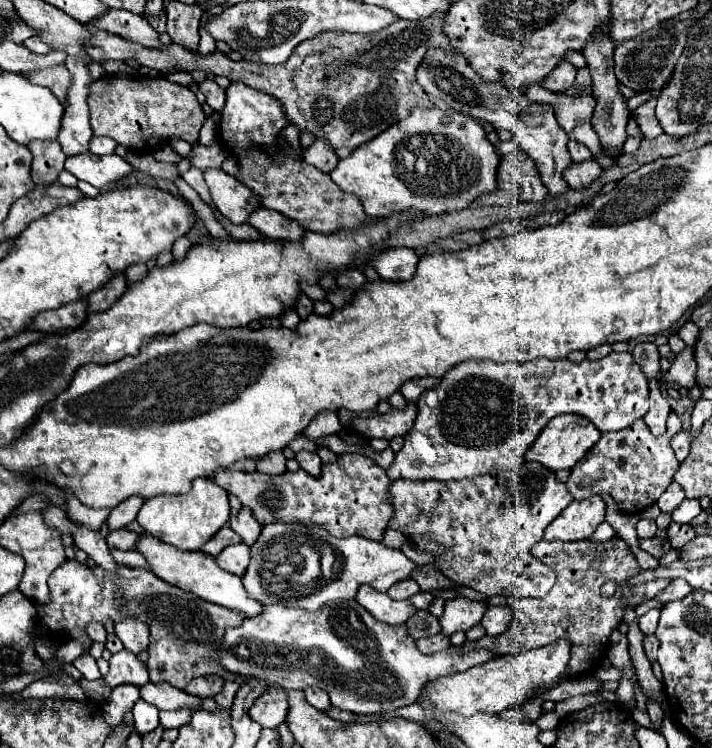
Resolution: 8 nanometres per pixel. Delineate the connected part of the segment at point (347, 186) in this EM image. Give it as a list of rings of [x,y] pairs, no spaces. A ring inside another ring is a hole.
[[[413,107],[405,121],[391,125],[359,149],[355,149],[349,157],[341,159],[337,169],[331,173],[331,179],[347,193],[353,193],[361,199],[365,213],[369,219],[383,219],[391,213],[399,213],[405,209],[425,213],[425,215],[443,215],[465,209],[483,193],[491,193],[497,189],[497,167],[499,155],[495,147],[487,141],[483,127],[453,109],[439,109],[439,107]]]

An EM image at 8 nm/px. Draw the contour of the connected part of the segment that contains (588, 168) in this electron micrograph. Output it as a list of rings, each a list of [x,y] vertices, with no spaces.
[[[583,161],[583,163],[573,163],[567,171],[565,171],[565,179],[569,181],[569,185],[577,191],[589,187],[591,183],[595,183],[599,179],[599,175],[603,173],[603,169],[599,167],[597,161]]]

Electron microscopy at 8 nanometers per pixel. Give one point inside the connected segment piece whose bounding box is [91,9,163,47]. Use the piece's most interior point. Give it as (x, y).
(135, 28)

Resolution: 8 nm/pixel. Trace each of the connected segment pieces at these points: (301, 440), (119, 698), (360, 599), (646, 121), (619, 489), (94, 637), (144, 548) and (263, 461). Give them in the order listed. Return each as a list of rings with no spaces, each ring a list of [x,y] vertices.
[[[305,435],[295,437],[287,447],[289,447],[289,449],[293,449],[295,453],[299,453],[299,451],[311,451],[311,453],[315,453],[315,451],[317,451],[317,443],[315,443],[315,441],[311,441],[311,439],[307,439]]]
[[[121,685],[111,691],[111,699],[103,705],[103,719],[105,723],[115,729],[125,721],[125,713],[133,709],[135,701],[139,699],[139,689],[133,685]]]
[[[361,585],[361,589],[359,589],[355,599],[375,619],[379,619],[383,623],[389,623],[389,625],[403,625],[417,611],[415,605],[409,599],[395,601],[387,593],[379,593],[369,585]]]
[[[651,99],[651,101],[639,105],[639,107],[633,111],[635,121],[637,121],[641,133],[643,133],[645,137],[649,137],[649,139],[655,139],[657,135],[663,135],[663,133],[665,133],[665,131],[661,129],[661,123],[657,123],[657,119],[655,119],[655,103],[657,103],[657,101]]]
[[[675,413],[669,415],[667,421],[667,433],[661,437],[653,437],[649,433],[649,427],[643,419],[635,421],[631,427],[615,431],[615,433],[603,433],[597,445],[589,449],[585,459],[581,459],[569,475],[569,481],[565,483],[569,493],[575,499],[587,499],[593,495],[611,495],[617,507],[625,513],[641,513],[647,507],[655,505],[661,493],[669,487],[669,481],[673,479],[673,473],[677,471],[677,457],[669,445],[671,437],[681,429],[681,421]]]
[[[91,621],[87,627],[85,627],[85,631],[87,631],[87,635],[89,635],[89,639],[91,641],[101,641],[101,643],[105,643],[105,627],[101,625],[101,623],[97,623],[97,621]]]
[[[143,535],[137,543],[137,551],[145,555],[145,559],[151,565],[151,571],[157,577],[161,577],[163,581],[167,581],[179,589],[185,589],[185,591],[209,601],[209,603],[233,609],[233,611],[237,611],[249,619],[261,615],[261,611],[263,611],[263,603],[245,593],[241,577],[227,573],[225,569],[221,569],[217,565],[217,561],[213,557],[209,557],[201,551],[179,551],[179,549],[175,549],[163,541],[157,541],[153,535]]]
[[[271,451],[271,453],[267,453],[265,457],[259,459],[257,471],[267,473],[267,475],[281,475],[281,473],[287,471],[285,461],[287,461],[287,459],[285,459],[285,455],[283,455],[281,451]]]

